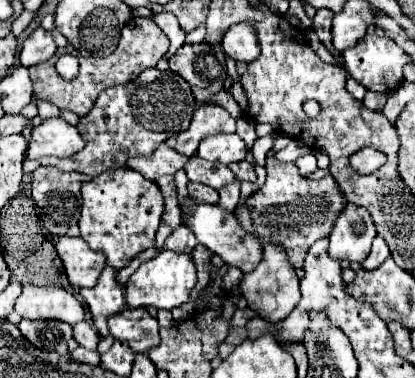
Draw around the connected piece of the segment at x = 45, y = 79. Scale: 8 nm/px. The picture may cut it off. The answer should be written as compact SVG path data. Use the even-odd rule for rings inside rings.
M132 17L128 21L128 25L124 25L122 29L122 37L120 43L116 47L116 51L104 59L100 57L82 57L72 45L66 45L62 49L58 49L54 53L54 57L50 57L48 61L30 67L30 77L34 81L34 97L54 103L60 109L68 109L72 113L76 113L78 117L84 117L92 107L96 97L100 95L100 91L112 87L112 85L120 85L120 83L128 83L132 79L136 79L144 69L148 67L156 67L156 63L164 57L164 53L168 51L168 37L162 33L162 29L152 21L152 19L140 19L140 17ZM60 55L76 55L80 61L80 75L74 81L64 81L56 69L54 63L58 61Z

